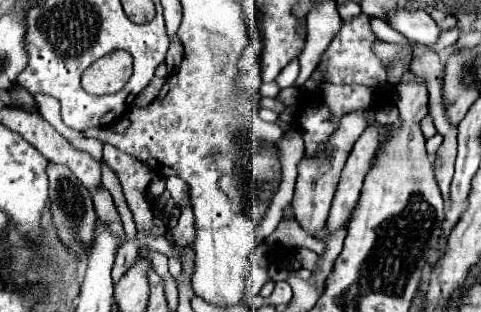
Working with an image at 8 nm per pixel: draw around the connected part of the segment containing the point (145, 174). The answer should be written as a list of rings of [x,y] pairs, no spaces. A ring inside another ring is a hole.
[[[103,145],[103,159],[121,179],[123,193],[125,193],[127,205],[133,213],[137,229],[163,235],[165,233],[165,221],[157,221],[151,213],[149,203],[145,201],[147,187],[155,175],[151,171],[151,167],[147,163],[135,159],[133,155],[119,151],[113,145]]]

